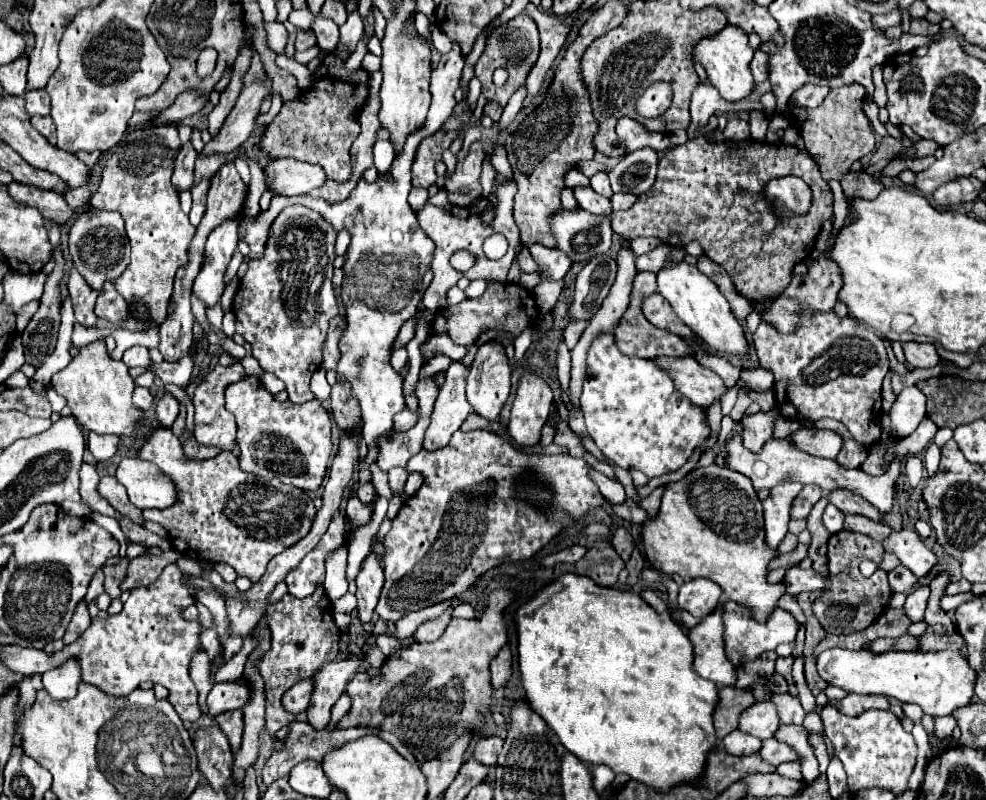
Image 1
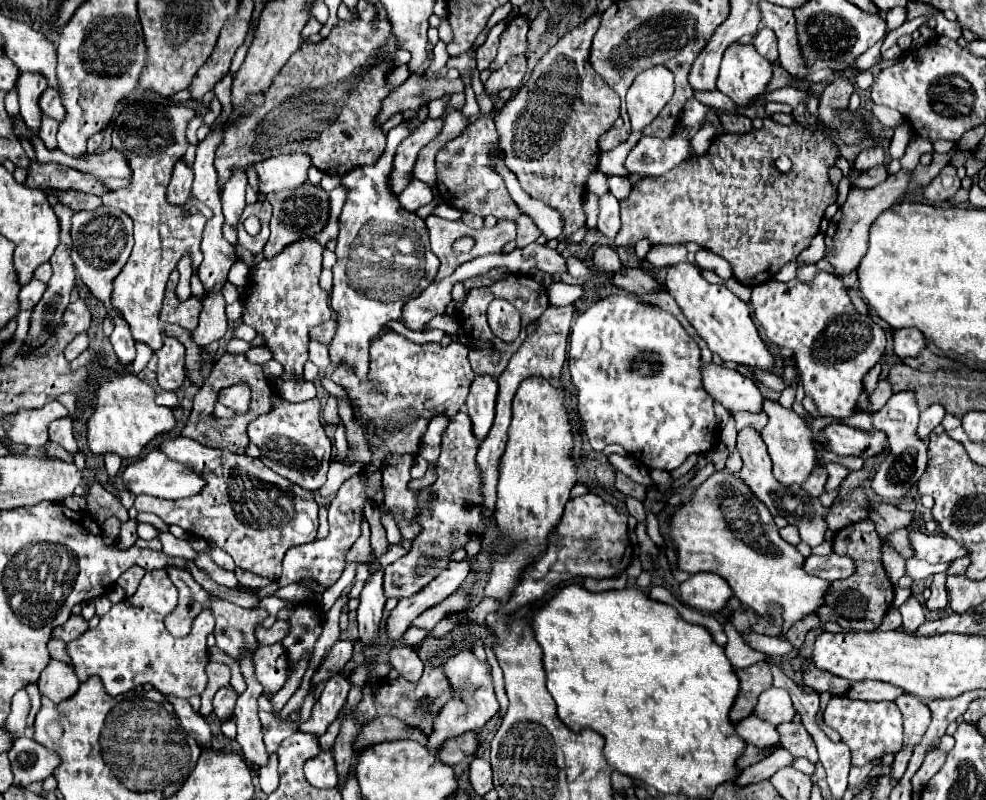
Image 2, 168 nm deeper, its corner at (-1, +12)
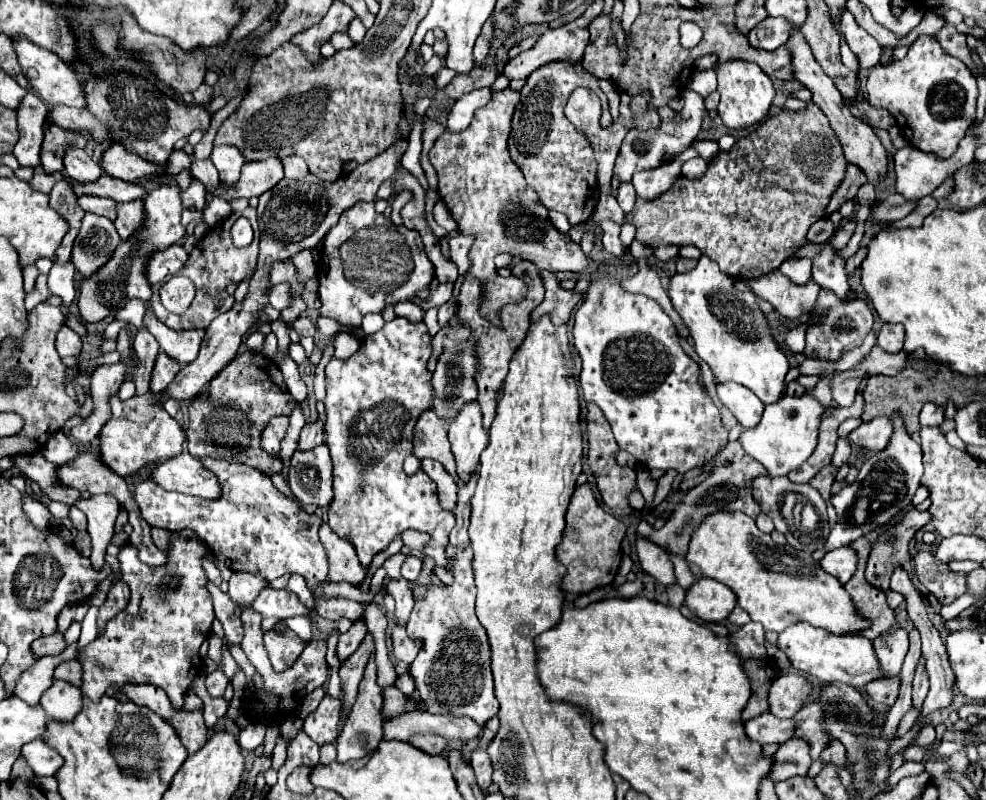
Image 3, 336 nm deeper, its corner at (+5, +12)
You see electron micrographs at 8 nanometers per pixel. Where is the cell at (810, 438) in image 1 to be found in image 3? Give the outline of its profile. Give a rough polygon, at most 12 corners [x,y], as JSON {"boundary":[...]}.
{"boundary":[[877,416],[849,434],[861,450],[879,452],[893,434],[891,416]]}

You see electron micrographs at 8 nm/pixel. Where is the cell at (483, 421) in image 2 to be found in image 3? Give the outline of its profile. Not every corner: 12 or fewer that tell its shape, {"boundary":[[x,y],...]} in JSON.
{"boundary":[[477,402],[449,424],[449,442],[467,484],[489,444]]}

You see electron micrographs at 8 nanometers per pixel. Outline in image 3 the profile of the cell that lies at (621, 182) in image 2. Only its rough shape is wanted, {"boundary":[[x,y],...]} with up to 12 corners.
{"boundary":[[621,184],[617,194],[619,206],[633,212],[635,196],[633,184]]}

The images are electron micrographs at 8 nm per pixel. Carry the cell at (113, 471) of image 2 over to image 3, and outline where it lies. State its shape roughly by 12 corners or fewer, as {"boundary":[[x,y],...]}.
{"boundary":[[109,494],[77,500],[91,536],[91,564],[105,566],[119,502]]}

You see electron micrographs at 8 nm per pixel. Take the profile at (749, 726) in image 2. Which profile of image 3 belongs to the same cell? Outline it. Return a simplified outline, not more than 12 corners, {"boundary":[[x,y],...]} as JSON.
{"boundary":[[771,712],[745,722],[759,744],[783,744],[793,738],[795,720]]}

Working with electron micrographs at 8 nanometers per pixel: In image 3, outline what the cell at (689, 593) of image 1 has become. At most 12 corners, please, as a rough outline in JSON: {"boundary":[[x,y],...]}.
{"boundary":[[699,578],[685,594],[703,622],[725,622],[737,600],[721,582]]}

